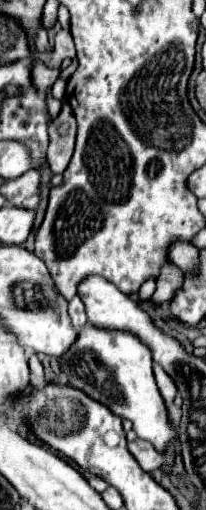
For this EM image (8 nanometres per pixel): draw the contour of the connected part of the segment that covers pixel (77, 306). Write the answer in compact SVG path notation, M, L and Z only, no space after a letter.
M76 295L70 303L68 303L68 315L72 319L72 327L80 329L88 319L86 319L86 311L84 311L84 303L82 299Z

